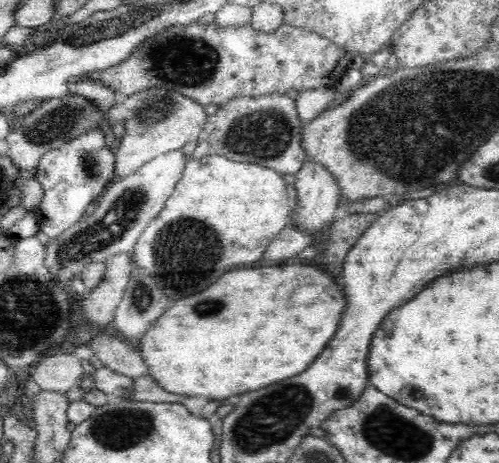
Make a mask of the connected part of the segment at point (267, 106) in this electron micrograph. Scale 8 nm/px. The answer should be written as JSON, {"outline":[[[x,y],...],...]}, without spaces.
{"outline":[[[288,95],[240,97],[208,116],[198,136],[193,159],[211,155],[225,156],[229,160],[260,164],[282,175],[297,174],[307,160],[301,145],[303,122],[299,119],[295,103]]]}

